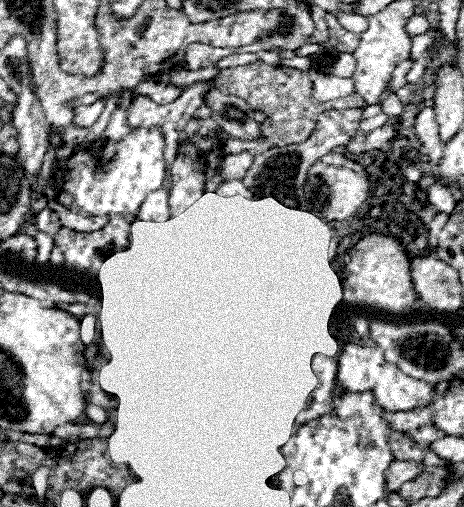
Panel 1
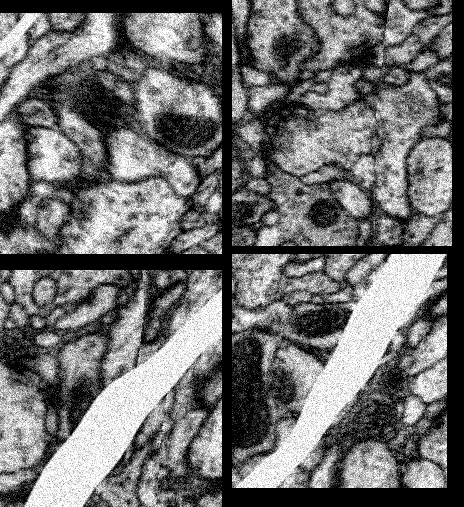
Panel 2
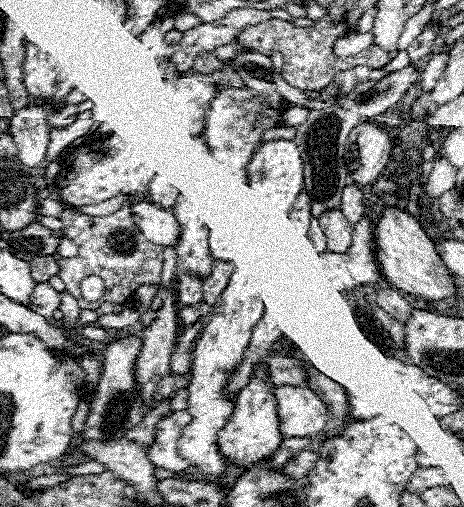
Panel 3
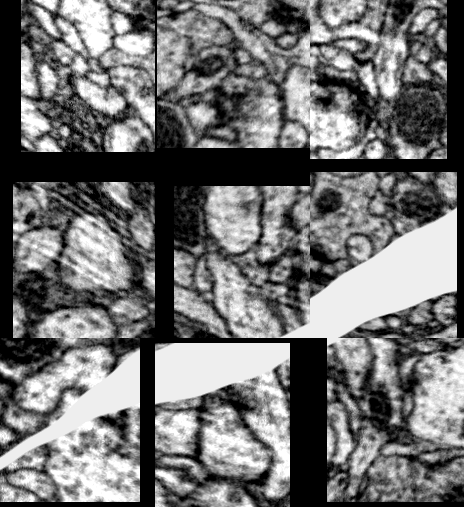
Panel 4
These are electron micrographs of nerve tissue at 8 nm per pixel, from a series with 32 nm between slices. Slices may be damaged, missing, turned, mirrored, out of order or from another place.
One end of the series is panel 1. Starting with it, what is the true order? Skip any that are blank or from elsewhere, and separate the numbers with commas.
1, 4, 3, 2

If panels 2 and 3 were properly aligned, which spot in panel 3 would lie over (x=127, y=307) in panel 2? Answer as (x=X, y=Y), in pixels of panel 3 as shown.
(x=158, y=310)

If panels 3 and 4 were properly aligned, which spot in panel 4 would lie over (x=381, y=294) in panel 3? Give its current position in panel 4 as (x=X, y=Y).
(x=140, y=304)

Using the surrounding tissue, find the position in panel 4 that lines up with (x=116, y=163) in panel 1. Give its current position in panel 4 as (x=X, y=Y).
(x=313, y=106)

